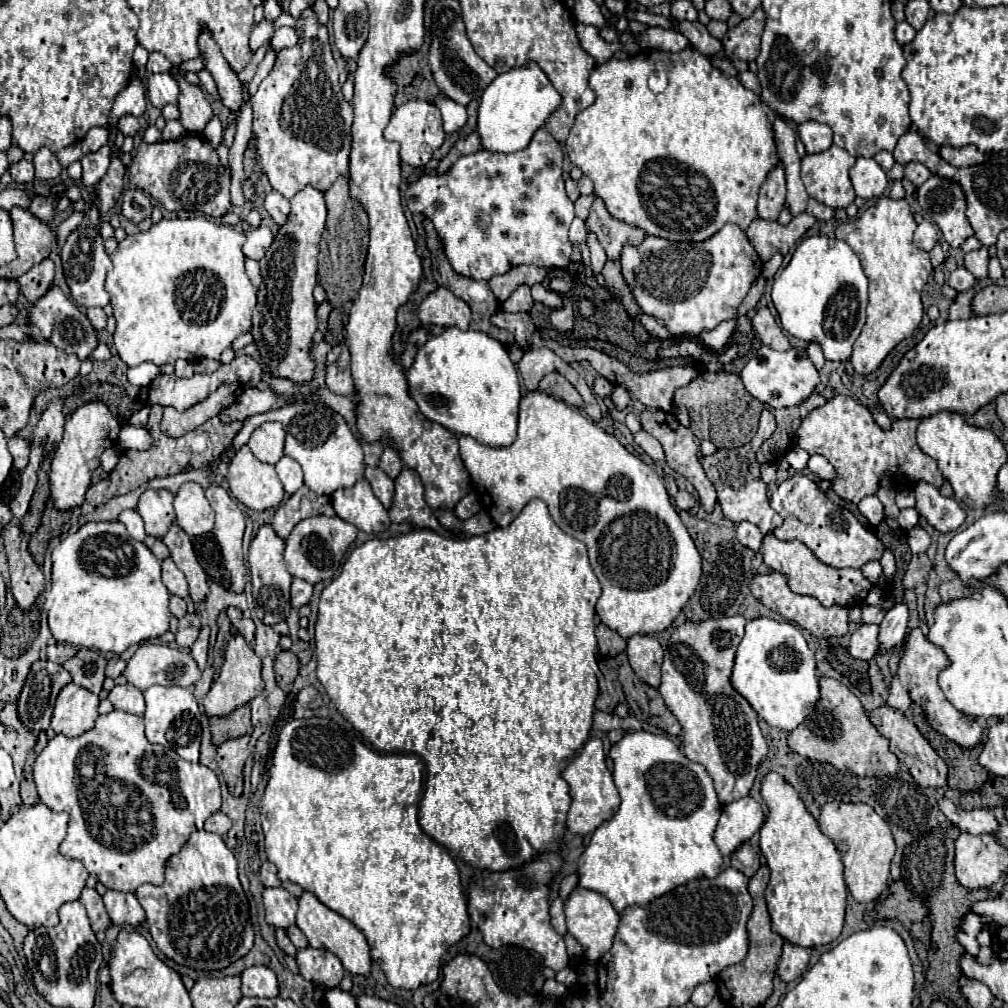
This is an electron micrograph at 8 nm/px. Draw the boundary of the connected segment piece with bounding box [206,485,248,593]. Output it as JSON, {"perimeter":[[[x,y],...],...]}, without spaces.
{"perimeter":[[[220,485],[206,489],[206,499],[210,501],[216,523],[214,523],[214,537],[222,549],[222,561],[226,571],[230,573],[230,591],[242,593],[246,585],[248,567],[242,555],[242,535],[244,535],[244,513],[236,501],[228,495],[226,489]]]}

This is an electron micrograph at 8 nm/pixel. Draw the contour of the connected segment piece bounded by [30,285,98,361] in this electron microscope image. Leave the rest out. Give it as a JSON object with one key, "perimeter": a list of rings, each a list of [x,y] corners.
{"perimeter":[[[54,285],[42,299],[38,299],[38,301],[30,307],[30,319],[32,319],[32,323],[38,325],[40,335],[42,335],[44,339],[50,339],[58,349],[76,355],[80,361],[90,359],[90,357],[92,357],[92,351],[98,347],[96,331],[94,331],[94,327],[90,325],[90,321],[88,321],[88,317],[84,315],[84,311],[82,311],[74,301],[70,301],[70,299],[60,291],[60,287],[56,287],[56,285]]]}

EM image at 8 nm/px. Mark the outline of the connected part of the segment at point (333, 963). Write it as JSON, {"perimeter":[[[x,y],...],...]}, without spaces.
{"perimeter":[[[314,947],[300,949],[296,955],[296,963],[304,979],[324,983],[326,987],[338,987],[344,977],[342,961],[326,949],[314,949]]]}

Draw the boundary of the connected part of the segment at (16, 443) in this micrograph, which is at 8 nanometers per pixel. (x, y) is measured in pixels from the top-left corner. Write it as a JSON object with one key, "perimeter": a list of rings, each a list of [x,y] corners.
{"perimeter":[[[14,435],[12,439],[8,439],[8,447],[10,453],[14,457],[14,467],[18,471],[22,471],[28,465],[28,453],[30,453],[30,443],[18,435]]]}

